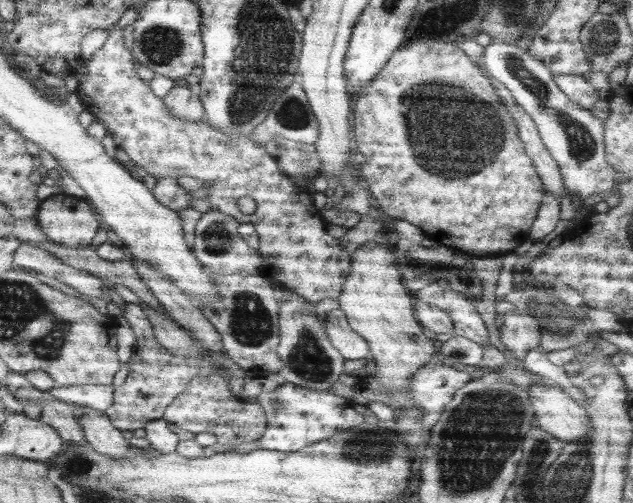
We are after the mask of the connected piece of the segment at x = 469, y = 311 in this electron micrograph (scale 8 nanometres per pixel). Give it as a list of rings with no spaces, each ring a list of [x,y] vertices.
[[[430,283],[428,287],[413,293],[413,296],[428,305],[446,311],[454,321],[454,336],[460,335],[472,339],[480,345],[489,343],[486,325],[482,323],[480,315],[474,311],[474,305],[468,301],[468,297],[454,291],[444,291],[438,283]]]

